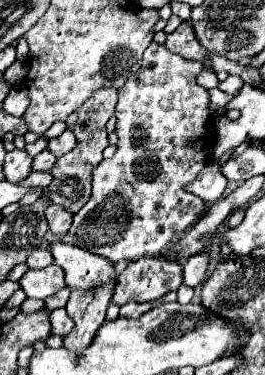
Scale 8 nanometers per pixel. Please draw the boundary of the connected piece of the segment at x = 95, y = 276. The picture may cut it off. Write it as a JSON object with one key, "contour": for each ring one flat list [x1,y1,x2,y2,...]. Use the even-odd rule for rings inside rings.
{"contour":[[54,241,50,253,54,263,64,269,66,285,70,289,90,289,114,277,114,263,104,257,94,257,90,251,82,251,70,243]]}

